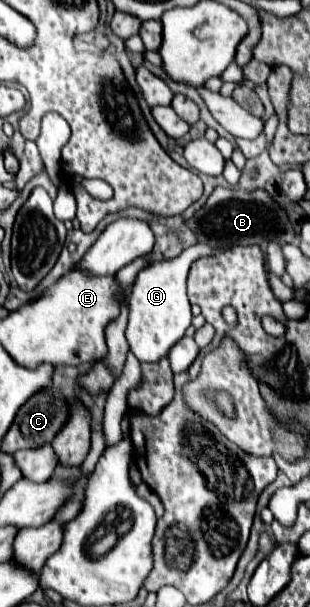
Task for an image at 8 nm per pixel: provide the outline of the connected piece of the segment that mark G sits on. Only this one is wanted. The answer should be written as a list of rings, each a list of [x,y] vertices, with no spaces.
[[[194,244],[186,248],[180,256],[172,260],[150,262],[138,272],[136,282],[132,286],[132,294],[130,294],[130,304],[128,304],[130,316],[128,316],[126,340],[130,344],[130,350],[140,362],[158,362],[184,336],[192,320],[190,302],[186,296],[188,268],[198,258],[212,256],[214,252],[216,250],[206,244]]]

